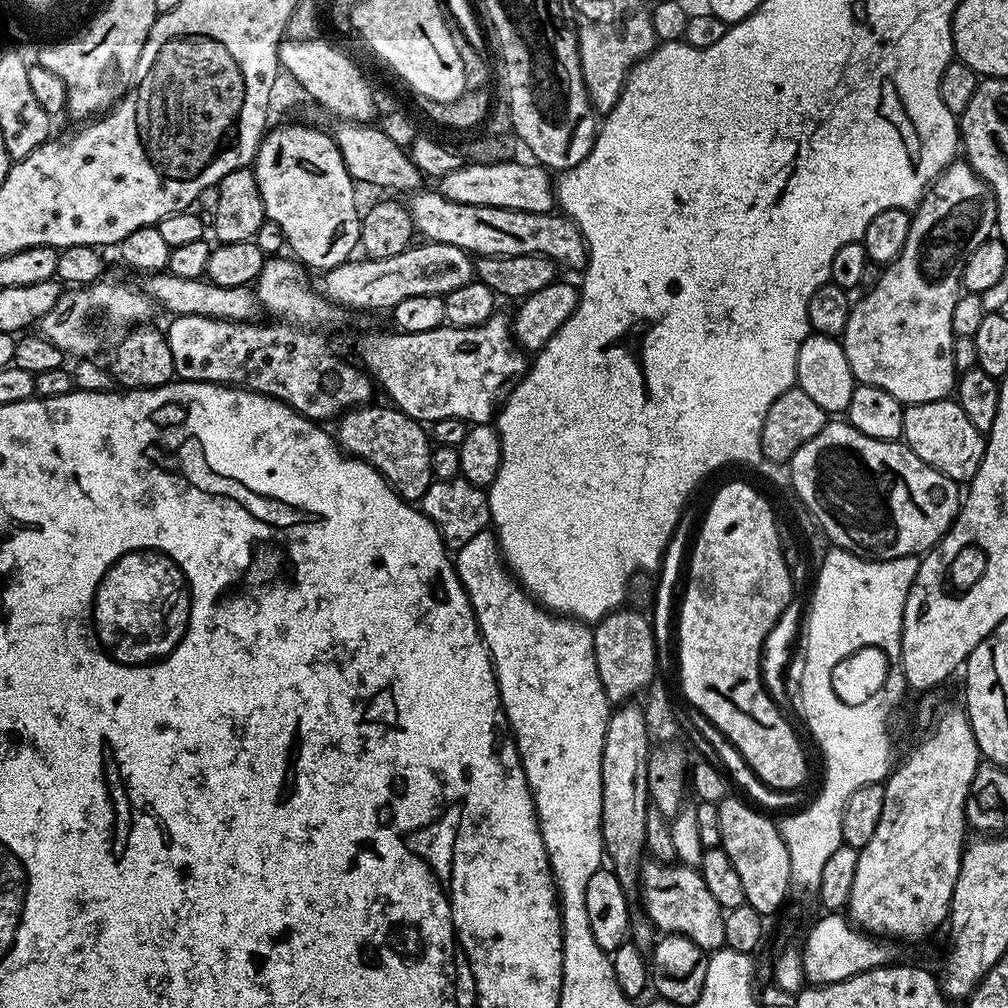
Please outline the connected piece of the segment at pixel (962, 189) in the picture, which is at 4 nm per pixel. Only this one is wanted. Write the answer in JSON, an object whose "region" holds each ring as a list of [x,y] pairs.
{"region":[[[953,162],[944,169],[944,172],[924,193],[924,197],[920,199],[920,203],[916,205],[911,213],[911,218],[910,234],[906,234],[906,244],[902,246],[898,258],[894,258],[894,262],[883,269],[878,284],[873,289],[865,291],[861,295],[860,301],[857,299],[853,303],[850,310],[850,318],[846,322],[846,330],[842,337],[846,362],[850,362],[853,378],[861,384],[869,384],[875,388],[886,390],[895,400],[900,401],[905,406],[943,400],[953,391],[958,379],[958,373],[954,366],[954,354],[952,353],[952,341],[954,339],[952,319],[954,318],[954,306],[962,295],[960,287],[962,270],[966,266],[966,258],[972,253],[974,246],[982,246],[982,242],[986,242],[988,237],[993,235],[996,226],[996,198],[992,195],[992,189],[988,187],[986,181],[972,169],[971,164],[967,162]]]}

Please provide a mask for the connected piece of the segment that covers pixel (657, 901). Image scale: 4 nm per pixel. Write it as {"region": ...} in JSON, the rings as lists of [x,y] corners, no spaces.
{"region":[[[679,862],[645,863],[640,870],[638,898],[644,903],[643,915],[657,933],[690,938],[706,954],[724,947],[725,909],[718,906],[697,869],[685,868]]]}

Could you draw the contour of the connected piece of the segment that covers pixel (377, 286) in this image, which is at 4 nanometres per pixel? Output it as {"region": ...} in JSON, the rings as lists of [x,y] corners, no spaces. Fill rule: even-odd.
{"region":[[[420,242],[415,246],[408,247],[400,254],[393,257],[378,258],[353,258],[344,264],[339,264],[327,269],[324,276],[318,280],[318,288],[323,295],[327,296],[333,304],[350,308],[385,308],[391,310],[398,306],[398,302],[406,302],[406,298],[418,298],[419,296],[442,296],[449,292],[458,290],[462,286],[473,283],[474,260],[469,253],[464,252],[458,246],[446,246],[445,244],[433,244],[431,242]]]}

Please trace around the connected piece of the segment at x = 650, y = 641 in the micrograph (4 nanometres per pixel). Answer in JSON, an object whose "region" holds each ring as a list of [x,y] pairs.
{"region":[[[619,608],[606,615],[603,619],[597,621],[593,629],[595,665],[598,666],[599,680],[602,682],[603,690],[607,694],[609,703],[624,704],[636,698],[636,694],[640,695],[650,687],[655,681],[656,660],[658,653],[656,651],[656,642],[654,638],[654,627],[647,618],[634,611],[626,610],[627,608]]]}

